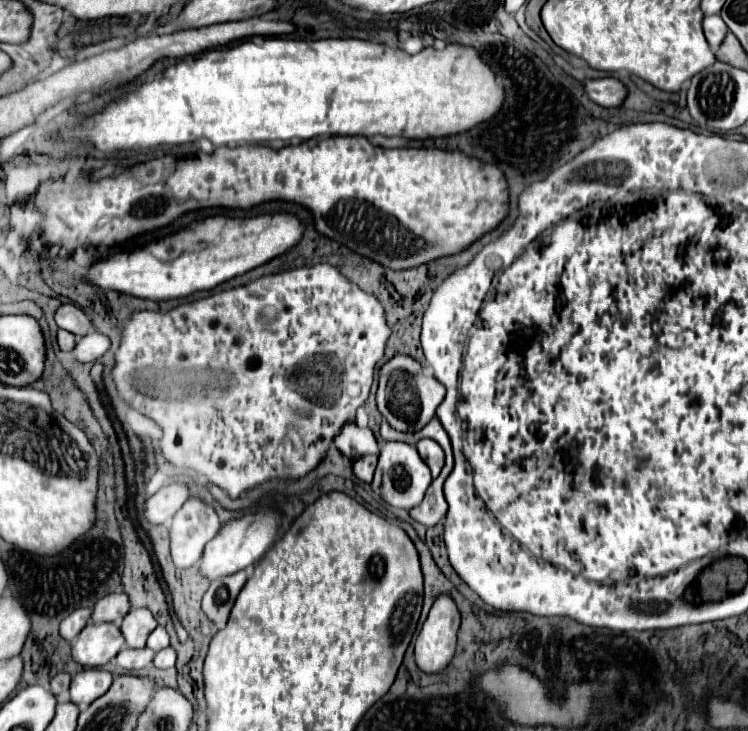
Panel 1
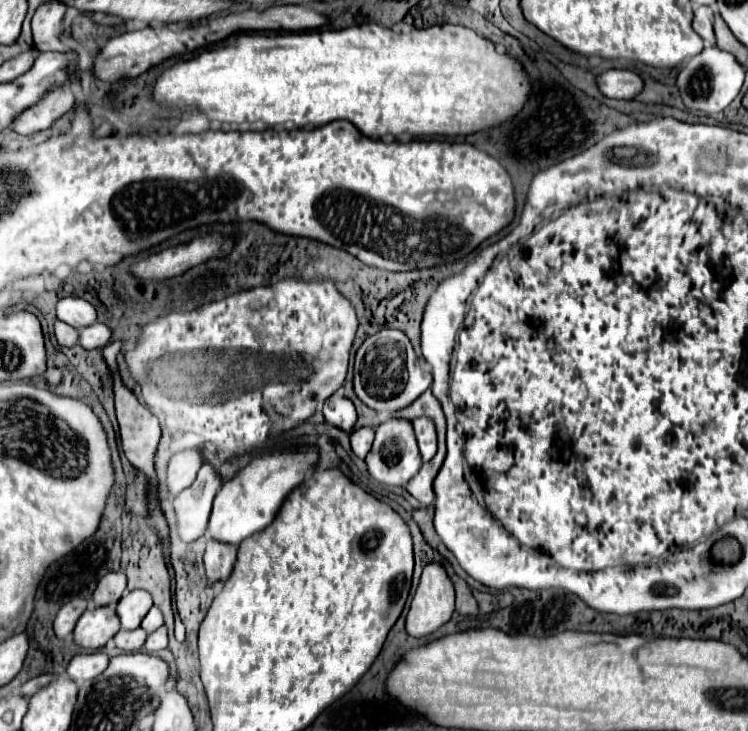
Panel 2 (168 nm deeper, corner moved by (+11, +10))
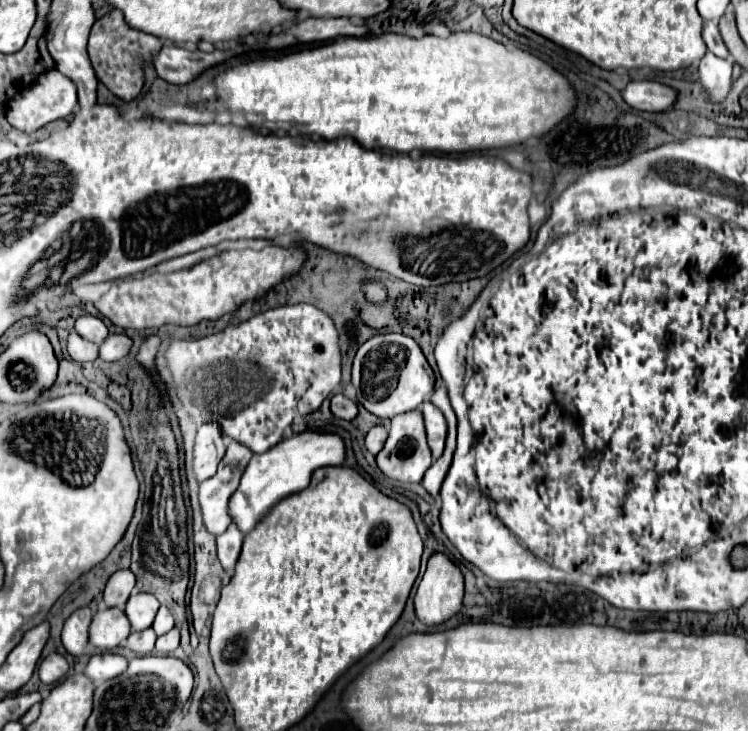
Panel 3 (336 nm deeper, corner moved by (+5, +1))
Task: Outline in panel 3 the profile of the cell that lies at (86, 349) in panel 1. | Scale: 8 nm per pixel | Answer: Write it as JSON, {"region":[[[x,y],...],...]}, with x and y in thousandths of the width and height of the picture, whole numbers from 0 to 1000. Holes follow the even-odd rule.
{"region":[[[146,457],[140,468],[132,473],[132,490],[143,495],[162,492],[175,476],[175,465],[167,457]]]}

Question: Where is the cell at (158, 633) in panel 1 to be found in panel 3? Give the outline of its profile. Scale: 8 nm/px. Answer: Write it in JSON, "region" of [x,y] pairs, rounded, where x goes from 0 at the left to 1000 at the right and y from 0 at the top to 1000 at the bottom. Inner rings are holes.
{"region":[[[215,829],[210,837],[210,845],[205,851],[205,862],[210,870],[215,870],[215,867],[223,867],[229,859],[231,859],[231,843],[221,829]]]}

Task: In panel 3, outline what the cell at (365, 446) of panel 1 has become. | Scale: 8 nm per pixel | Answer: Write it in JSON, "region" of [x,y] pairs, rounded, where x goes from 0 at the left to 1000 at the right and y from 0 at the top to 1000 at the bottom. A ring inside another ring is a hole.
{"region":[[[451,539],[443,544],[443,564],[448,572],[469,577],[477,569],[477,553],[472,547],[461,544],[459,539]]]}

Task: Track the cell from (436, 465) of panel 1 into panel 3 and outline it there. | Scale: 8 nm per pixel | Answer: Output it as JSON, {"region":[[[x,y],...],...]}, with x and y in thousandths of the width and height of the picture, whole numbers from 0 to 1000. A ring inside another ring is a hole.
{"region":[[[568,550],[563,564],[566,564],[566,572],[568,572],[571,605],[574,605],[576,621],[579,621],[579,629],[584,629],[592,621],[595,596],[598,596],[598,580],[595,580],[592,566],[576,550]]]}

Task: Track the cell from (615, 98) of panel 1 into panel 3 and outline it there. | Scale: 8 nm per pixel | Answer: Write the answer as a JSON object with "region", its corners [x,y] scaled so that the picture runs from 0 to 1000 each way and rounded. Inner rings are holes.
{"region":[[[844,109],[830,126],[833,137],[849,150],[884,153],[902,140],[902,123],[873,109]]]}

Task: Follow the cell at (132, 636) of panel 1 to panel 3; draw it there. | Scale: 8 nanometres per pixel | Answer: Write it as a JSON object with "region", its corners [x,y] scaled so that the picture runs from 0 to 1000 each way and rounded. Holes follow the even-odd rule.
{"region":[[[180,810],[175,813],[167,840],[175,851],[175,862],[194,862],[205,854],[207,840],[213,834],[213,824],[207,815],[202,813],[191,813],[191,810]]]}

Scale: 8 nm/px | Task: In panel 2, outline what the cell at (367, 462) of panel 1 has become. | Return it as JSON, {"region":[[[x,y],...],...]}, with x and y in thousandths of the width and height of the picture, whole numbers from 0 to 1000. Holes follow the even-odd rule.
{"region":[[[480,584],[477,590],[469,592],[469,611],[472,611],[472,620],[483,628],[488,628],[488,622],[493,620],[496,609],[499,609],[499,584]]]}

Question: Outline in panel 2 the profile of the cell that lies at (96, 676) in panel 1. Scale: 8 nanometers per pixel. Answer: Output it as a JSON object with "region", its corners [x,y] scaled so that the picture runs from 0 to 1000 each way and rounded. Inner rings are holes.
{"region":[[[114,893],[114,896],[100,896],[90,912],[90,923],[103,932],[103,934],[111,934],[111,932],[119,932],[119,929],[127,929],[130,923],[135,923],[146,910],[146,896],[140,893]]]}

